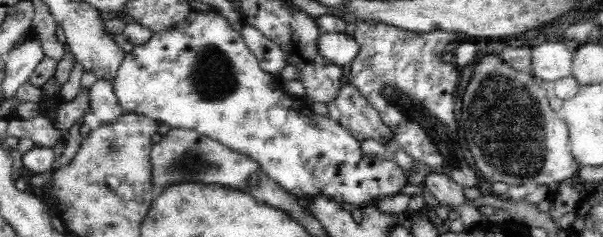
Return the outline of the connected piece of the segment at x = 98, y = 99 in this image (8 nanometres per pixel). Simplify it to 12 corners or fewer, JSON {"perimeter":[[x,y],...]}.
{"perimeter":[[97,78],[89,89],[99,126],[124,115],[112,79]]}

